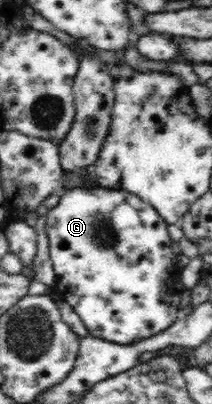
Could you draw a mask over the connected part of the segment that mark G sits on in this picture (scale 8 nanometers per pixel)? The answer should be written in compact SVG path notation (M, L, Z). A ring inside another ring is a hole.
M98 186L96 188L72 188L71 190L63 190L60 193L58 204L49 209L46 215L46 236L48 236L49 254L55 271L56 283L63 293L63 300L68 302L74 311L80 316L88 329L89 335L106 340L108 342L117 343L120 345L135 344L140 340L148 339L167 327L170 327L180 311L180 301L182 301L182 292L186 289L181 281L181 270L177 266L176 255L172 252L170 244L173 242L168 236L166 229L167 223L162 216L152 207L138 196L124 191L115 190L112 188L104 188Z

